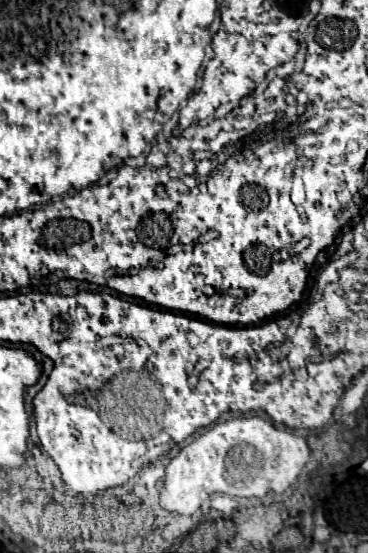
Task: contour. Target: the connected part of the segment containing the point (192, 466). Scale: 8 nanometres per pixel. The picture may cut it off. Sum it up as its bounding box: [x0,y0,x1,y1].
[160,416,310,516]

